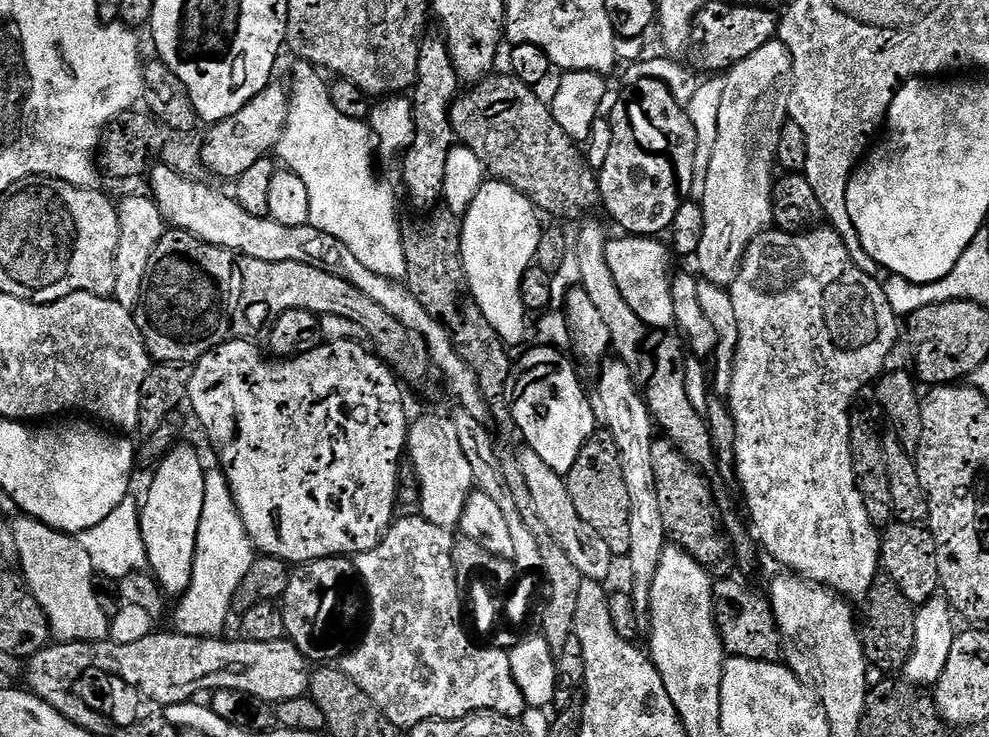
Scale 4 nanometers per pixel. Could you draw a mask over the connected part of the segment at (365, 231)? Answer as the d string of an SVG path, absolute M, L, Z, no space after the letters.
M297 63L296 77L290 83L290 107L288 125L275 151L284 159L283 167L302 178L309 195L308 223L326 234L334 234L338 242L346 242L350 251L358 257L374 274L382 274L391 280L407 281L406 254L404 253L404 233L402 223L396 217L396 196L388 184L383 184L378 177L372 176L372 156L374 140L370 135L369 125L363 120L348 118L340 114L331 101L329 81L313 65Z

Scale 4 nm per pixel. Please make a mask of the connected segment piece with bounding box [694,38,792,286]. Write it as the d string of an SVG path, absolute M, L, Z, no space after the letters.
M771 40L750 58L742 58L733 68L728 69L724 79L725 93L722 94L722 104L719 107L717 134L711 141L712 153L706 156L704 169L704 187L702 189L702 203L706 230L702 234L702 243L698 245L694 260L700 263L703 279L711 284L730 286L736 280L736 271L740 268L740 261L744 251L750 246L754 237L773 227L772 218L772 185L774 175L772 168L777 167L776 151L781 143L780 135L784 125L789 123L788 107L792 93L792 59L790 50L786 50L784 43Z

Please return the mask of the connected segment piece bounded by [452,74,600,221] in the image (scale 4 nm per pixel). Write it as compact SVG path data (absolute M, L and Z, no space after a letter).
M489 74L468 93L457 95L452 106L452 131L461 145L468 147L481 159L485 169L495 179L505 180L514 190L527 196L541 213L561 216L564 220L587 217L592 207L600 204L600 182L597 169L592 168L581 145L558 126L549 101L539 96L533 85L523 84L515 74Z

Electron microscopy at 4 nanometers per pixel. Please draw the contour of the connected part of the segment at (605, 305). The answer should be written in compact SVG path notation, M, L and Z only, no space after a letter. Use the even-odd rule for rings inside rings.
M588 218L579 225L580 233L574 236L574 264L580 271L579 287L584 288L590 294L590 300L594 306L598 306L598 312L602 314L602 320L612 335L611 347L629 366L636 366L640 360L640 351L644 348L644 339L650 335L650 329L643 320L630 308L628 302L622 296L614 275L610 272L609 263L606 260L606 248L609 242L609 233L604 233L604 228L598 221ZM584 224L584 225L583 225ZM617 350L617 352L616 352Z

